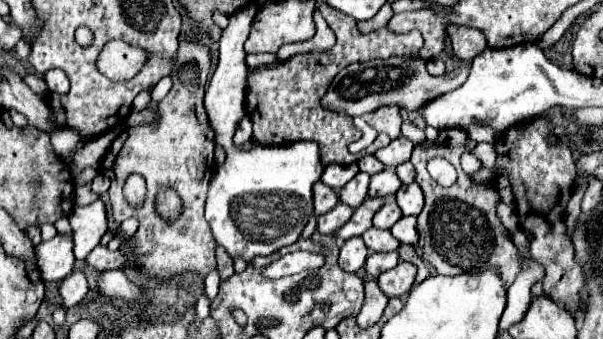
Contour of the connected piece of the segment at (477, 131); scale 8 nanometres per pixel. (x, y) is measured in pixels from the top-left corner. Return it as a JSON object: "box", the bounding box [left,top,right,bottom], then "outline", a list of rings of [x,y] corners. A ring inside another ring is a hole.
{"box":[467,125,501,143],"outline":[[[471,125],[467,130],[468,137],[477,143],[488,142],[495,143],[501,137],[501,133],[480,125]]]}

